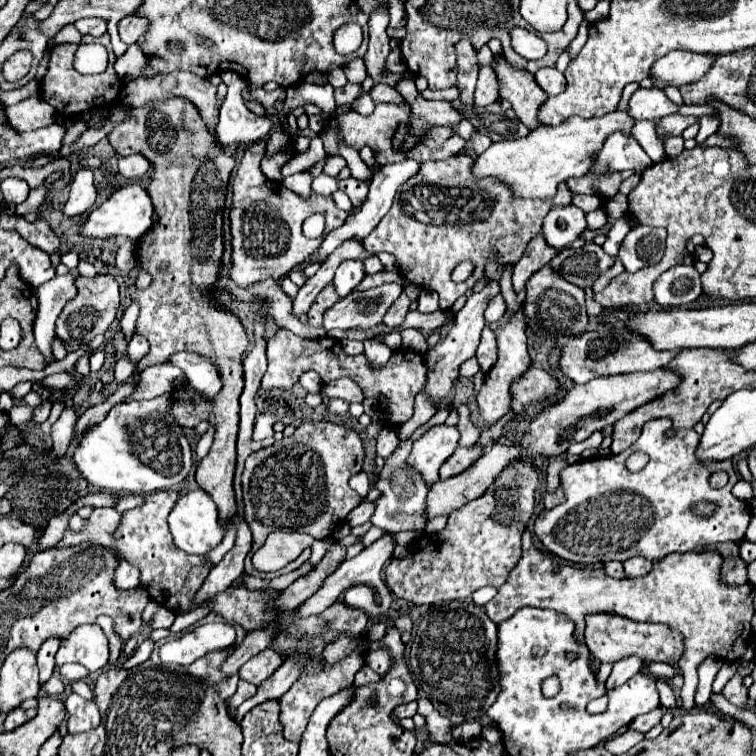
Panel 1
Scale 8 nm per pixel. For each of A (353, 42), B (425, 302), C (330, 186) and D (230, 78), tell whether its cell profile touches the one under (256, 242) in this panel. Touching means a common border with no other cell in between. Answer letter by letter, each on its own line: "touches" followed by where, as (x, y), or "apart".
A: apart
B: apart
C: touches (321, 193)
D: touches (257, 139)

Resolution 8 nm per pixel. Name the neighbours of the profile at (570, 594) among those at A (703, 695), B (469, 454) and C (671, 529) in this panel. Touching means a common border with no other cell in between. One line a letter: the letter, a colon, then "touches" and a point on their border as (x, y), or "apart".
A: touches (704, 659)
B: apart
C: touches (677, 552)

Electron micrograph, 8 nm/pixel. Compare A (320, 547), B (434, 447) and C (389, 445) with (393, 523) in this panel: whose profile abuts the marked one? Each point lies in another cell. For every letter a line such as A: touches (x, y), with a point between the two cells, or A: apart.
A: apart
B: touches (413, 469)
C: touches (393, 451)

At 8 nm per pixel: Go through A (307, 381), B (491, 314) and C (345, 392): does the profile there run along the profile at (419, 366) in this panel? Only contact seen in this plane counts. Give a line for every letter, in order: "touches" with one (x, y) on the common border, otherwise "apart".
A: touches (316, 373)
B: apart
C: touches (352, 379)

